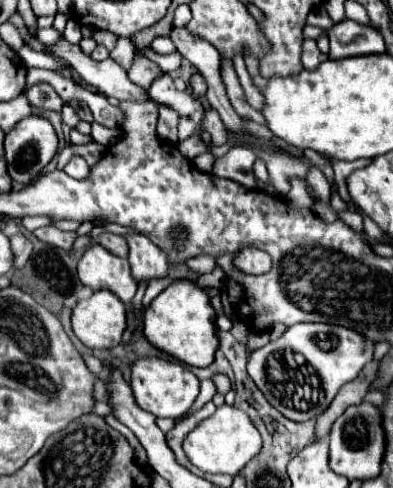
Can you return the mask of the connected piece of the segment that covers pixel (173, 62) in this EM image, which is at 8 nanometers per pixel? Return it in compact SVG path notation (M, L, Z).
M150 48L144 52L144 56L146 56L146 58L150 58L152 62L156 62L164 72L172 72L172 70L176 70L176 68L180 66L180 60L182 60L182 54L180 54L180 52L160 56L160 54L156 54L156 52L154 52L154 50L150 50Z

